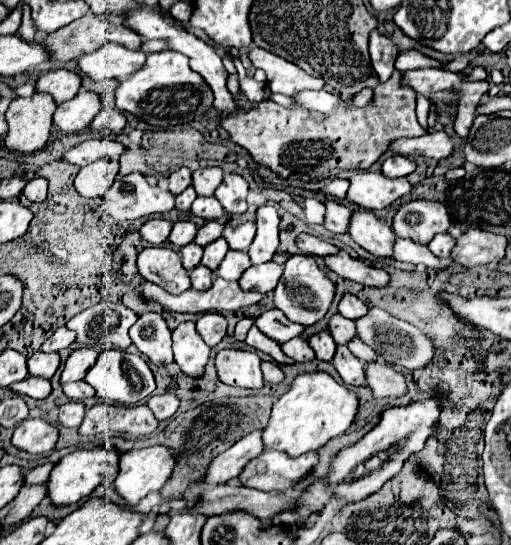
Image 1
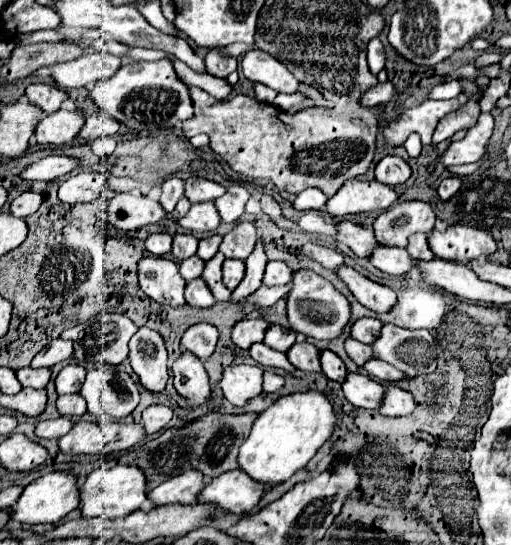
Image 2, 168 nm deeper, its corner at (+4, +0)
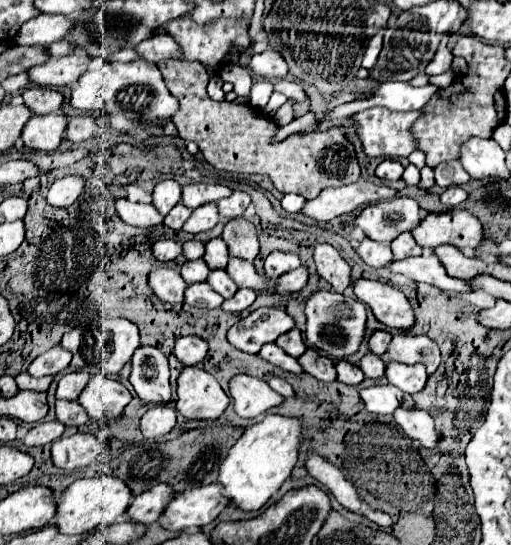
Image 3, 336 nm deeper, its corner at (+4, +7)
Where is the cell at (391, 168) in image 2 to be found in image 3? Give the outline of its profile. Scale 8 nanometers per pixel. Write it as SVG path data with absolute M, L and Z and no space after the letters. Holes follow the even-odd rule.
M386 159L386 161L382 161L382 163L376 167L376 177L378 177L378 179L396 181L396 179L400 179L400 177L402 177L402 173L404 173L402 163L392 161L392 159Z

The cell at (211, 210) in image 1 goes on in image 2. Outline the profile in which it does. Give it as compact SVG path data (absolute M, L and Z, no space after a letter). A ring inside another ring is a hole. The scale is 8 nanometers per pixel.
M212 202L192 204L190 212L178 220L178 224L190 232L210 232L216 230L220 224L220 216Z

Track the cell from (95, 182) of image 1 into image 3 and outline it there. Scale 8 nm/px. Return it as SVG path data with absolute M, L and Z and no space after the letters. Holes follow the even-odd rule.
M78 175L62 177L52 183L46 195L46 203L52 207L70 207L84 189L84 179Z

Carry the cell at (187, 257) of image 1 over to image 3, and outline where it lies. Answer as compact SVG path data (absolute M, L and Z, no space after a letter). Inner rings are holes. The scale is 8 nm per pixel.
M196 259L196 261L186 261L182 267L180 267L180 273L182 273L182 279L192 285L192 283L202 283L208 279L208 265L204 259Z

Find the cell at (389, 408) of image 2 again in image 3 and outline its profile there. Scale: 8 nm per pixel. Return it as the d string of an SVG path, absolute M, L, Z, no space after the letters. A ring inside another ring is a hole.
M398 409L394 413L394 421L402 427L406 437L420 441L420 445L428 451L432 451L436 447L436 443L440 441L440 435L436 433L436 427L434 427L434 419L426 411Z

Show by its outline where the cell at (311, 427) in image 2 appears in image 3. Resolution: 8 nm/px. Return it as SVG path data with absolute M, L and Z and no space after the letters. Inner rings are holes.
M268 413L260 423L248 427L226 455L224 465L220 465L218 483L224 487L228 505L234 505L240 511L258 511L290 477L302 441L302 425L296 417Z

